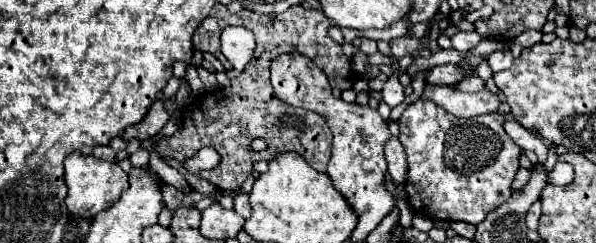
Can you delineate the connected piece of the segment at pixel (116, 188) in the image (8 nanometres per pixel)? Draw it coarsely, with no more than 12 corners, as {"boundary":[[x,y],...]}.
{"boundary":[[72,152],[64,160],[66,206],[92,218],[110,208],[128,174]]}

